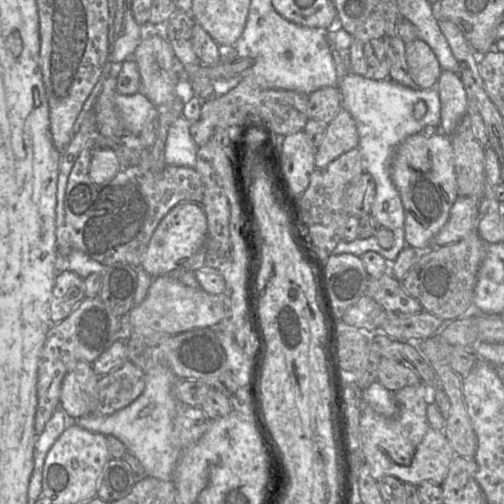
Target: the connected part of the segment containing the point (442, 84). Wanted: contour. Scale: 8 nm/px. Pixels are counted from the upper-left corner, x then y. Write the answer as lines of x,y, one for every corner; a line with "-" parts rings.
442,70
436,86
439,91
439,97
441,102
440,132
447,136
451,136
456,129
461,117
465,113
467,113
468,97
459,74
452,71

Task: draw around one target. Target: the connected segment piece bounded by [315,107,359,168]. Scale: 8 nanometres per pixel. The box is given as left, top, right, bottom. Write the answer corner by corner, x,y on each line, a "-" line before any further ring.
341,107
336,117
327,125
322,142
316,148
315,166
324,167
358,145
356,122
348,110

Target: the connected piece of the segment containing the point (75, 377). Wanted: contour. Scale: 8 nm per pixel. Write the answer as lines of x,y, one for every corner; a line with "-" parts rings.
77,363
64,377
61,387
60,405
72,418
89,415
96,400
96,385
99,376
92,364

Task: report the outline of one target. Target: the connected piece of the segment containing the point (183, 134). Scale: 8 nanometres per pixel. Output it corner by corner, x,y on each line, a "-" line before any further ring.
181,115
169,127
164,150
167,165
195,167
198,146
190,134
190,124

